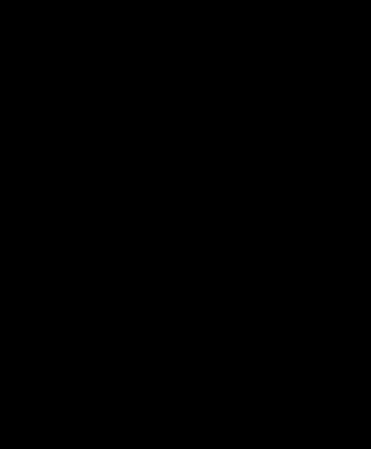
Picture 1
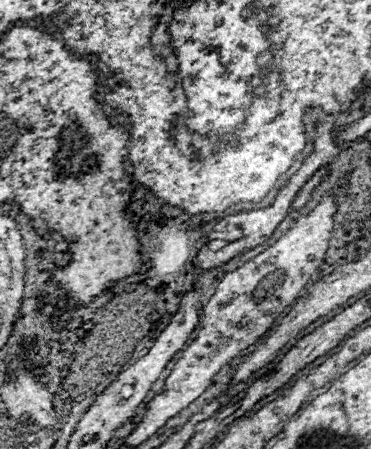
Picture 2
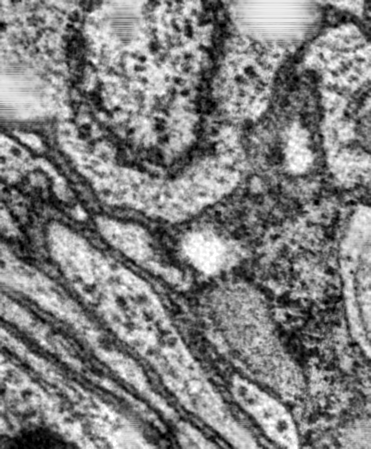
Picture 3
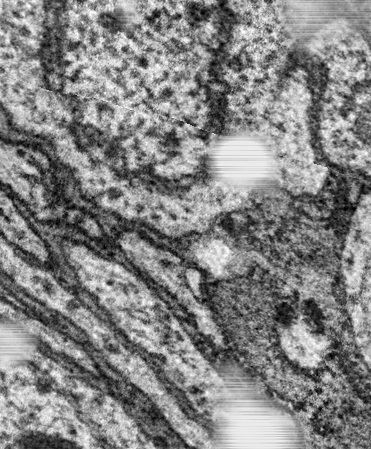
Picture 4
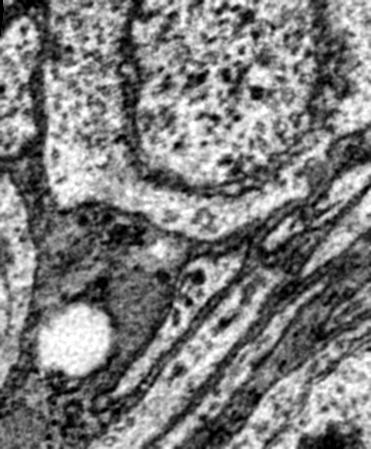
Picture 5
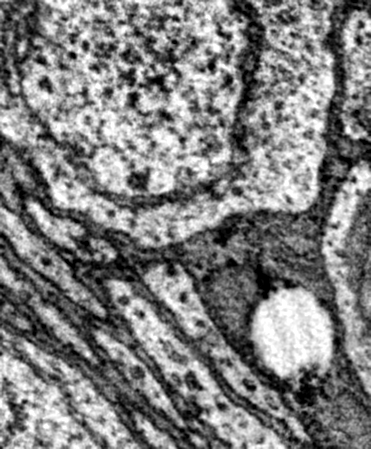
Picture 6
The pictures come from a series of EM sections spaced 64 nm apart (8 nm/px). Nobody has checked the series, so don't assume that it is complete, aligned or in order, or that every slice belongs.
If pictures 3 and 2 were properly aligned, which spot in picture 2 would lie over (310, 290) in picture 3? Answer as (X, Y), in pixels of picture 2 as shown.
(60, 290)

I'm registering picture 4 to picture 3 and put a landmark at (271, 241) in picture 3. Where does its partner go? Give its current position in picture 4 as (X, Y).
(278, 244)

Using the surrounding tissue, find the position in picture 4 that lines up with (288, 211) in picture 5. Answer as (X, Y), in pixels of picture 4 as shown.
(90, 218)

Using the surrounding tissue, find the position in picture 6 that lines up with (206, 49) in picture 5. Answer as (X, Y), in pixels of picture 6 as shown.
(162, 49)

